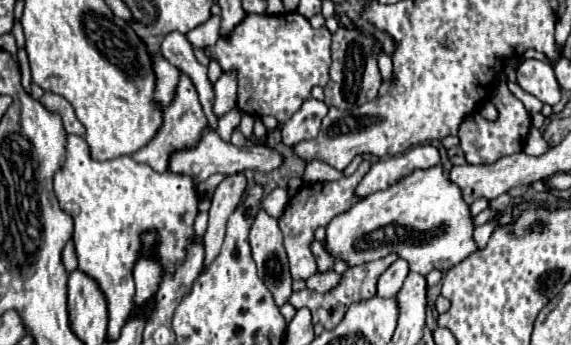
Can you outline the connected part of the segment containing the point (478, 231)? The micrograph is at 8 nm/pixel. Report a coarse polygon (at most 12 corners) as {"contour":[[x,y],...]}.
{"contour":[[498,218],[474,228],[474,242],[478,250],[484,248]]}

